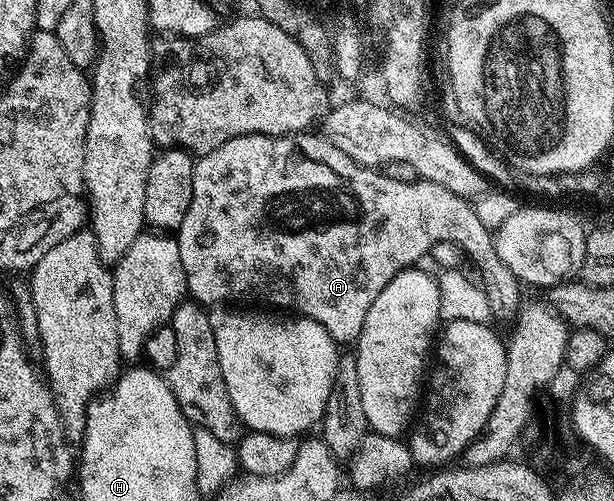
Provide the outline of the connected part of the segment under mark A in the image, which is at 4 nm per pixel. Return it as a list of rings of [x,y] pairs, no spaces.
[[[305,131],[289,133],[282,137],[268,137],[264,133],[242,135],[222,143],[222,147],[203,154],[195,162],[190,207],[186,207],[186,215],[174,237],[178,243],[178,251],[182,255],[182,271],[186,275],[187,292],[191,300],[205,307],[216,307],[221,303],[240,303],[236,301],[269,301],[272,305],[281,305],[282,308],[288,309],[284,311],[291,311],[293,314],[309,317],[322,323],[322,327],[326,327],[326,331],[336,342],[352,343],[360,336],[362,323],[366,319],[366,311],[370,311],[374,299],[382,295],[386,283],[390,283],[390,279],[397,277],[402,270],[413,268],[423,257],[427,258],[436,243],[449,240],[450,243],[460,245],[467,260],[469,262],[472,260],[476,264],[476,269],[480,272],[478,281],[484,290],[486,299],[490,299],[490,311],[493,318],[497,322],[499,320],[511,322],[517,316],[522,308],[522,300],[520,301],[522,283],[512,274],[510,267],[502,263],[502,255],[498,255],[496,250],[493,230],[482,225],[482,220],[476,214],[475,208],[467,200],[434,182],[419,179],[410,183],[398,183],[398,179],[390,179],[379,168],[359,165],[354,159],[350,159],[350,155],[338,151],[338,147],[334,147],[334,143],[330,143],[327,137],[323,135],[315,137],[314,134],[315,132]]]

